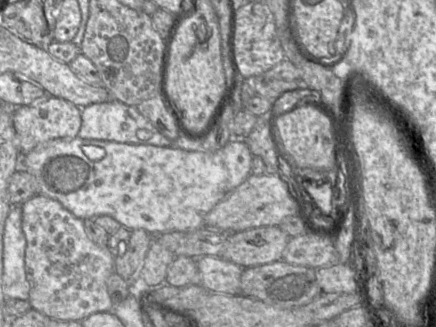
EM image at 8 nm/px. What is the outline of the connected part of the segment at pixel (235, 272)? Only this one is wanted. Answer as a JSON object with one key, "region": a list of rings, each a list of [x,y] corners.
{"region":[[[202,256],[197,258],[201,285],[210,293],[224,295],[241,294],[243,268],[223,257]]]}

